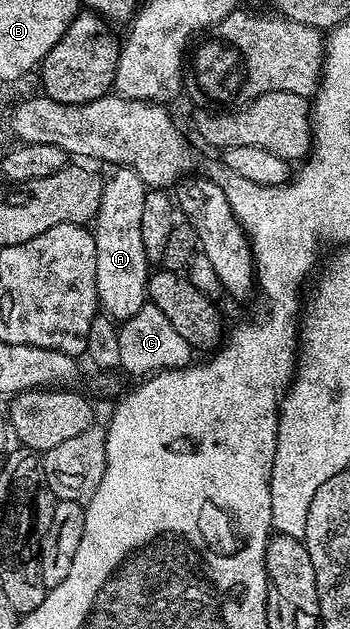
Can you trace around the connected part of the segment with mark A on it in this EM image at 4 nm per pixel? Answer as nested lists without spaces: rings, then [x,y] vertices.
[[[116,168],[109,179],[104,182],[103,197],[93,222],[96,241],[96,291],[102,310],[118,322],[125,322],[142,308],[148,300],[148,282],[151,274],[151,263],[146,257],[143,246],[143,203],[148,191],[144,181],[131,168]]]

